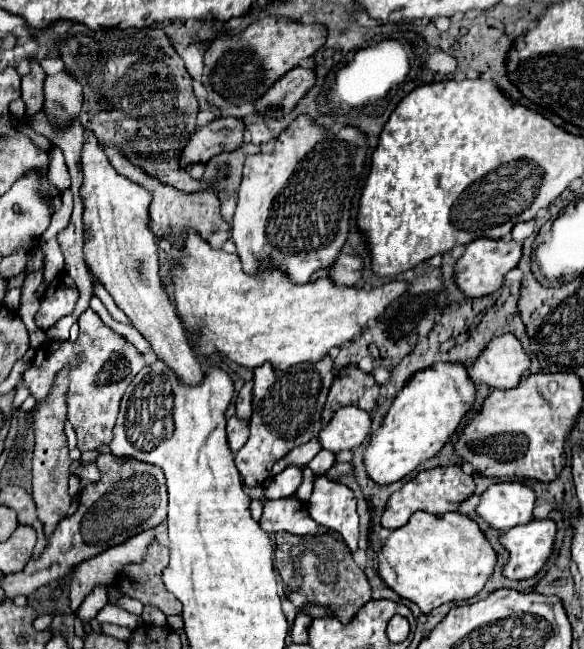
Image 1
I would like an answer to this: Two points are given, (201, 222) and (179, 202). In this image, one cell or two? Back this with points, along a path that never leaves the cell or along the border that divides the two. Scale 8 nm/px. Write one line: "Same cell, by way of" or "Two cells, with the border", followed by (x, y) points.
Same cell, by way of (190, 210)

